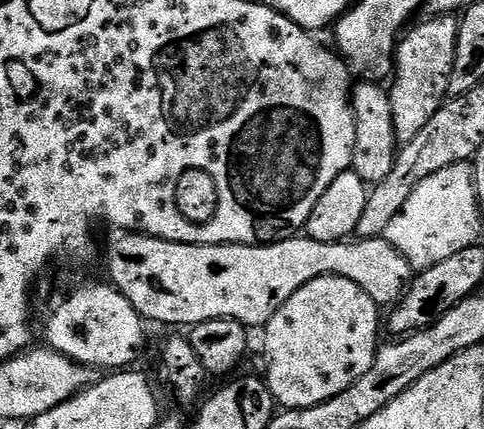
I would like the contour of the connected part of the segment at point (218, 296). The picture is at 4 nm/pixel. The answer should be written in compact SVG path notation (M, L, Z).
M136 233L118 235L121 236L111 240L109 248L105 251L105 267L109 270L108 282L117 288L119 294L127 297L127 301L131 301L131 305L140 313L142 320L154 319L157 323L170 323L173 329L189 329L195 323L212 319L234 319L247 329L264 328L265 324L271 321L271 317L275 317L277 310L296 291L303 289L303 285L328 275L343 277L359 285L359 289L363 289L363 293L367 293L367 297L371 297L371 301L375 301L381 309L400 303L406 287L411 282L408 261L383 237L375 239L357 237L352 241L340 243L324 243L308 237L294 237L255 247L248 247L246 243L220 243L214 247L207 247L204 243L168 243L150 235Z

